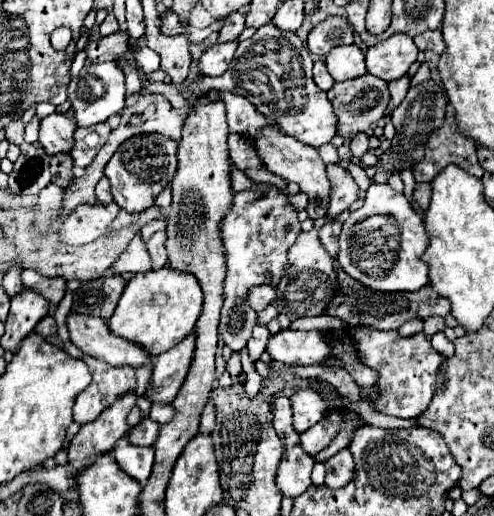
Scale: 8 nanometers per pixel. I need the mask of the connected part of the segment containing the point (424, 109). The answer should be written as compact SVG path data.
M434 79L410 87L404 101L390 113L390 119L396 127L396 135L390 141L390 149L378 155L378 163L374 165L376 173L372 181L386 183L392 173L400 173L402 169L412 169L416 163L420 163L424 159L428 137L444 123L444 117L446 117L446 93Z

